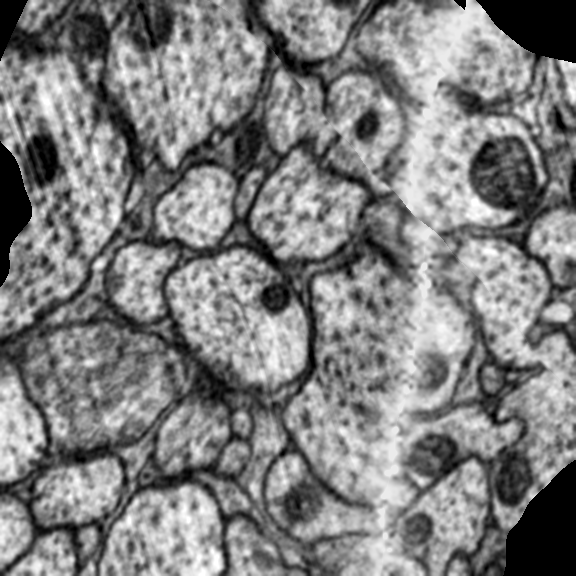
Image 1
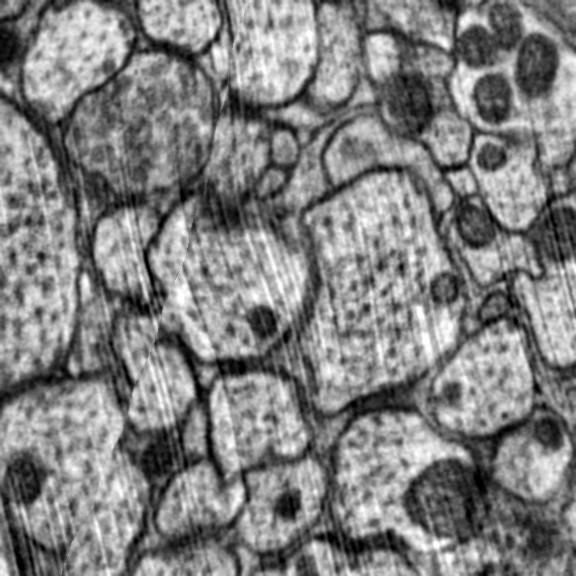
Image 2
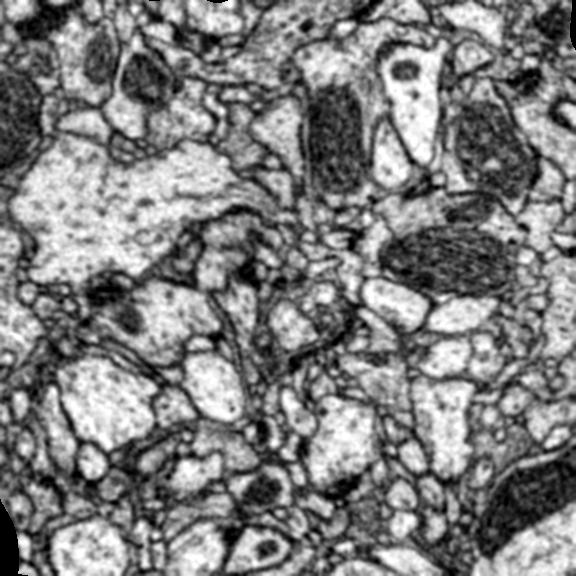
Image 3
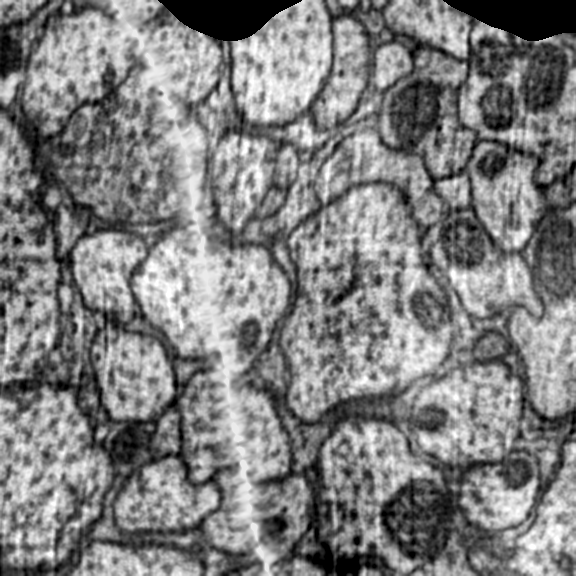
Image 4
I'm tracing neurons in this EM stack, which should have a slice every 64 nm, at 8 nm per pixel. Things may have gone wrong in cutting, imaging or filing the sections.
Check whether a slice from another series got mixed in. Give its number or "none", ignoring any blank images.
3

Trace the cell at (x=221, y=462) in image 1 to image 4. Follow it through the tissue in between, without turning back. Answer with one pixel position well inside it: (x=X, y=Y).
(x=286, y=159)

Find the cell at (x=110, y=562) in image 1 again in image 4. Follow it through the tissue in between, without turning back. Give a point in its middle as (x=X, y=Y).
(x=280, y=49)

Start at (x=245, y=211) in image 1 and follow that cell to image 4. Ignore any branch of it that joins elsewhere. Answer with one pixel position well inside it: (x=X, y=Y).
(x=165, y=442)

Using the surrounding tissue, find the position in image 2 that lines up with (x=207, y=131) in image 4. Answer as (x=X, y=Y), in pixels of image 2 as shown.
(x=211, y=78)

